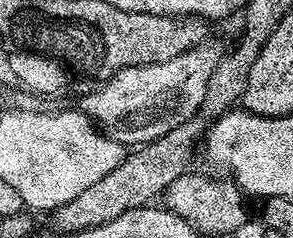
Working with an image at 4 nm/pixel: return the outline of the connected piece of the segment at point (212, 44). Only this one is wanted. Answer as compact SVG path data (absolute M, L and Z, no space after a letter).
M210 38L166 62L128 66L105 81L99 92L88 93L80 104L81 111L116 143L123 146L147 144L198 114L208 91L208 80L223 55L224 48Z

